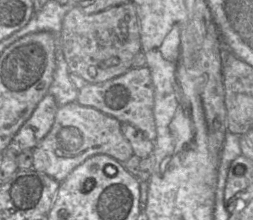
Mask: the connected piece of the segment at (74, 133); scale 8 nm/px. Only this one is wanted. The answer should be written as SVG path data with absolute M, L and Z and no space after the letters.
M71 102L59 106L52 128L33 149L32 169L61 183L74 168L96 154L106 154L120 163L134 155L129 141L121 131L120 121L93 107Z

